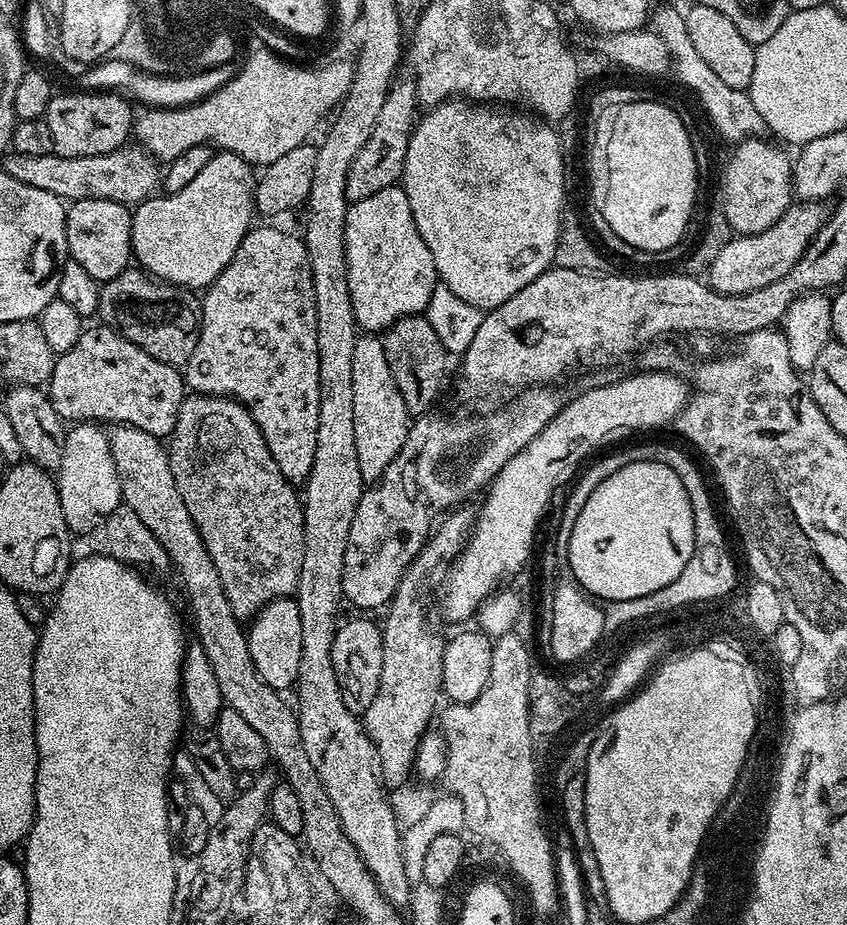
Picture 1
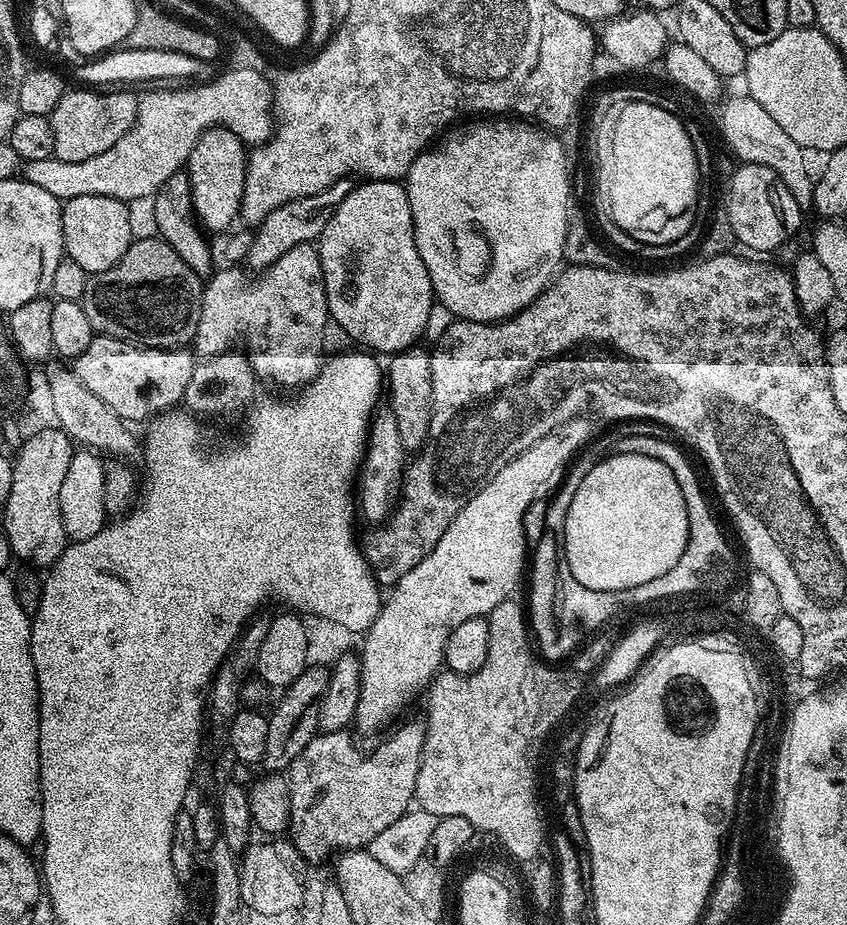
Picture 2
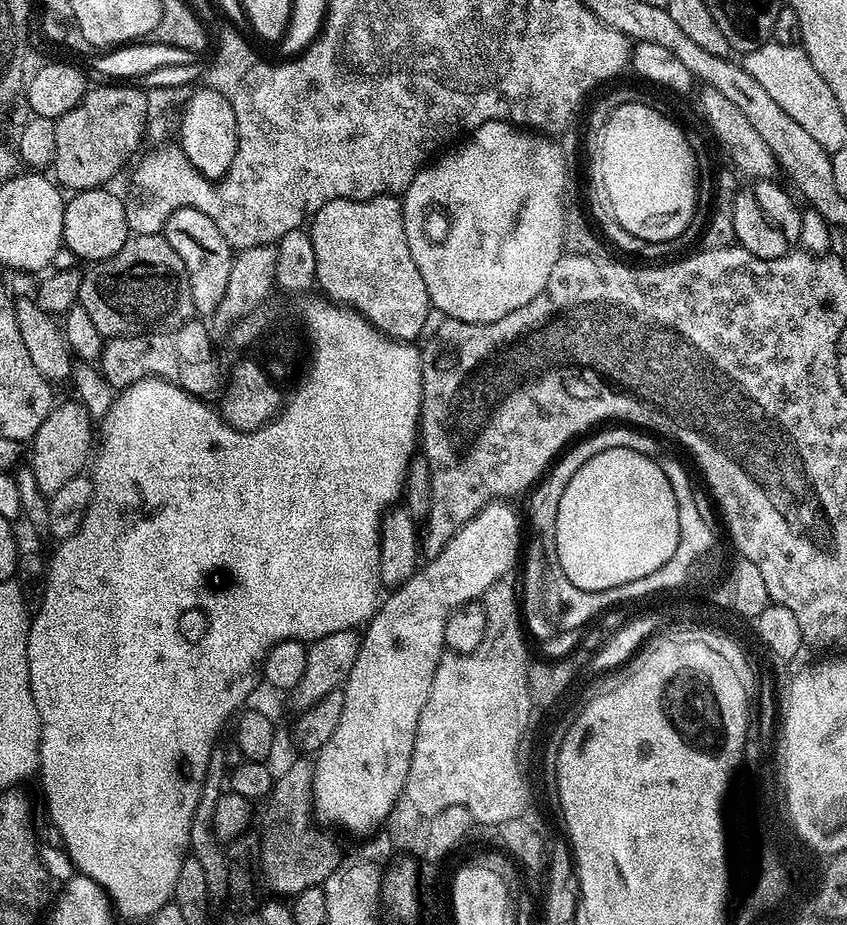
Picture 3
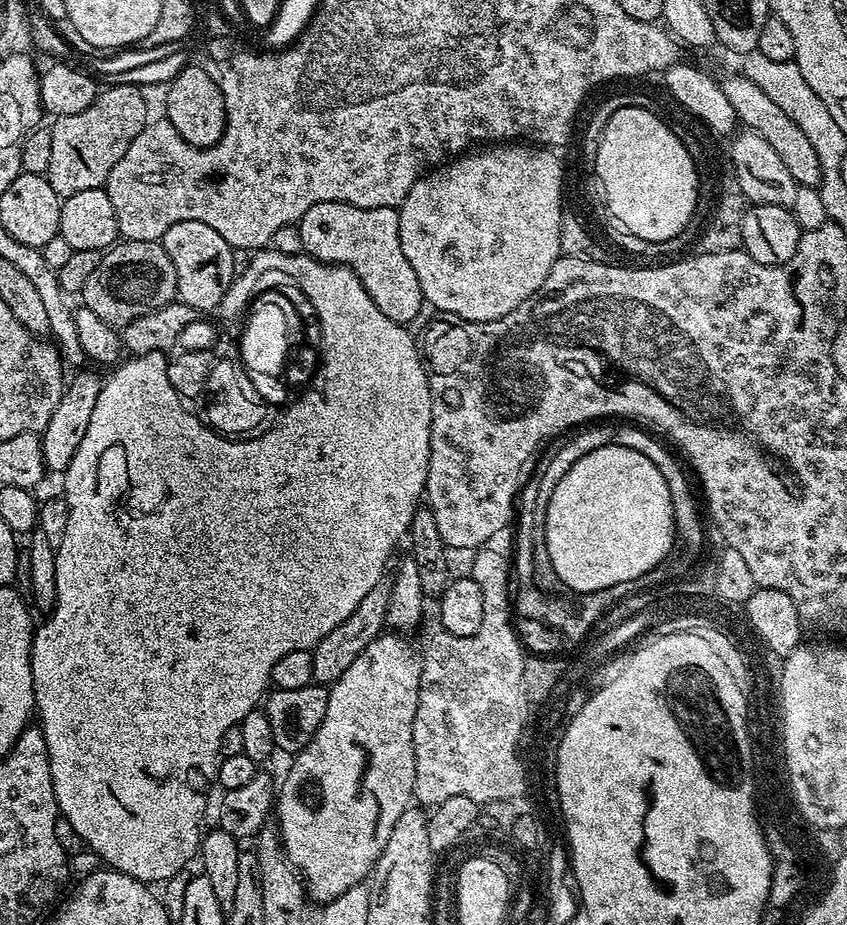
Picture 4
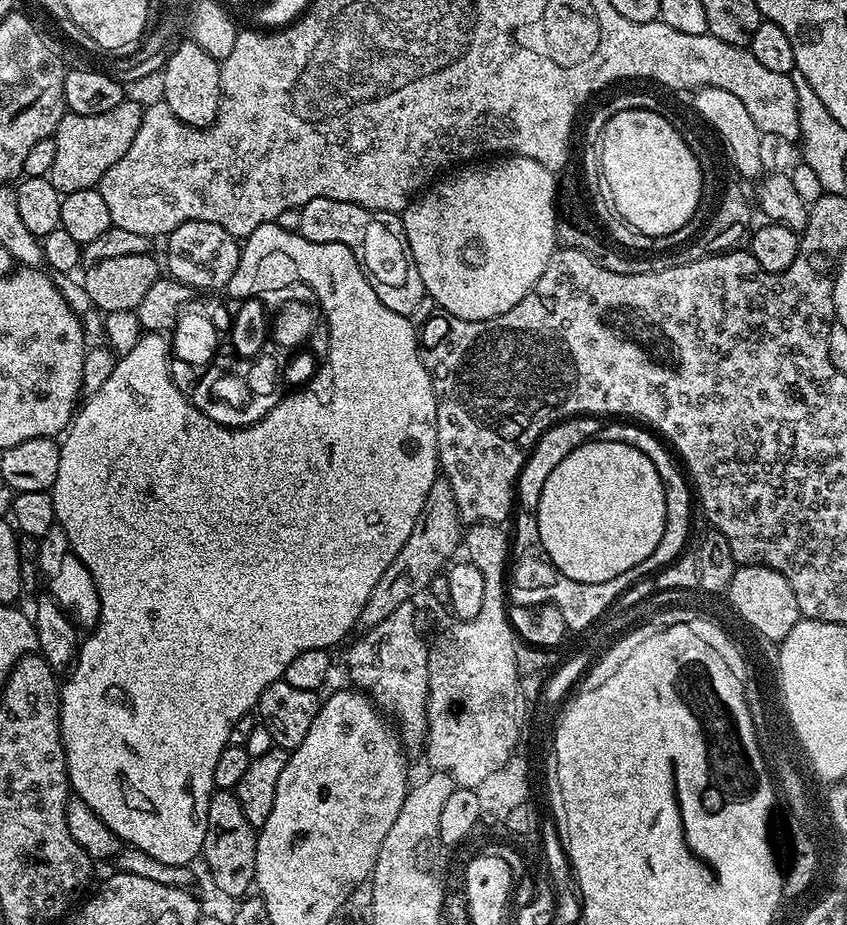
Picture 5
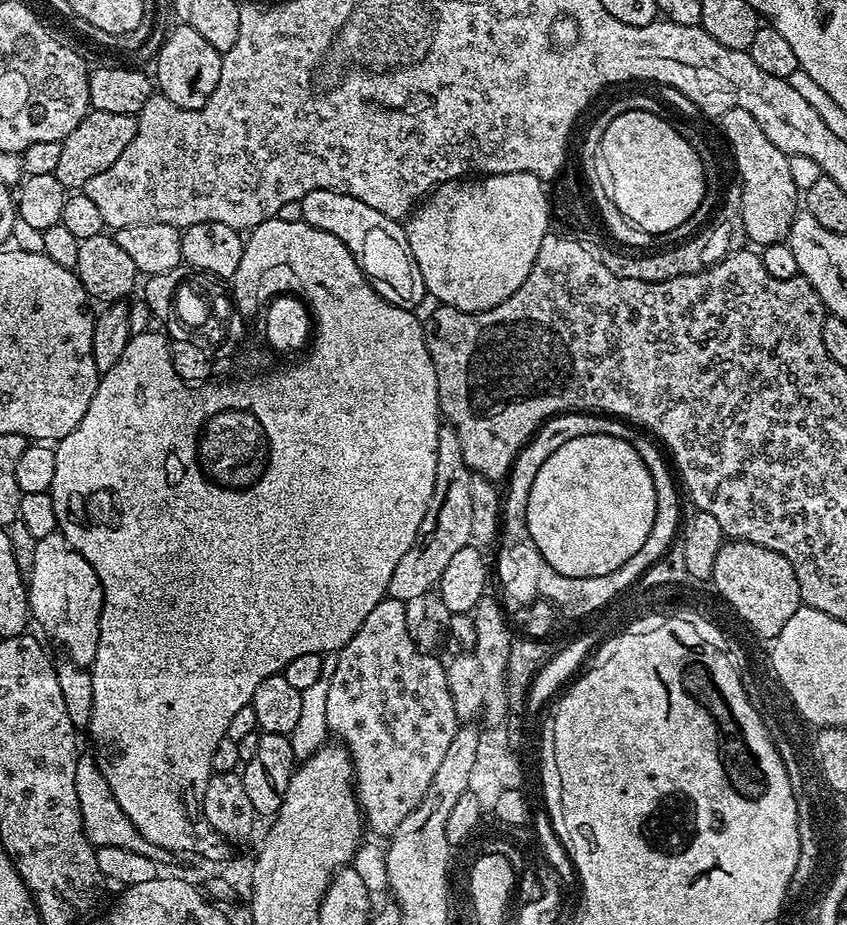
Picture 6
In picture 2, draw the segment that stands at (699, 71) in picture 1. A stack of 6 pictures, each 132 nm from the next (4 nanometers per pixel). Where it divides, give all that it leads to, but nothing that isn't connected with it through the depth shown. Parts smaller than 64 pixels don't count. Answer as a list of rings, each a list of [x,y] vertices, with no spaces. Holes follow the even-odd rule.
[[[741,94],[726,100],[727,98],[721,103],[723,106],[718,128],[727,149],[741,163],[762,165],[774,170],[782,178],[783,184],[790,190],[800,209],[811,209],[815,181],[811,175],[808,176],[805,149],[798,146],[798,142],[795,142],[752,96]]]

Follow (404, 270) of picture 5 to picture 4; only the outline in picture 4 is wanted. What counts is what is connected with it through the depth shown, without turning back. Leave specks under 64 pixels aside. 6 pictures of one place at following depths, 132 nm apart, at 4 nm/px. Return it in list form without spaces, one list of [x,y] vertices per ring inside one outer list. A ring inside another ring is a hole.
[[[318,202],[298,221],[304,252],[324,264],[345,264],[366,286],[374,306],[394,322],[405,326],[426,308],[418,274],[402,254],[398,238],[399,211],[394,208],[359,208],[342,202]]]

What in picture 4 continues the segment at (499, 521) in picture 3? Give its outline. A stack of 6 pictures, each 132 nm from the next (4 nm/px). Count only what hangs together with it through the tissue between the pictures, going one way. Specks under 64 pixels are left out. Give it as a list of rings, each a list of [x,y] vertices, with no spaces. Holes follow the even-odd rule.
[[[388,630],[379,636],[354,663],[338,678],[336,683],[328,688],[328,701],[326,702],[326,718],[322,718],[322,726],[310,738],[310,742],[301,752],[291,757],[292,765],[284,776],[284,784],[279,785],[276,803],[274,805],[275,819],[280,819],[278,831],[280,843],[284,845],[284,855],[297,869],[303,879],[304,886],[309,897],[317,900],[320,906],[325,906],[332,899],[338,898],[340,894],[346,893],[351,887],[363,885],[369,879],[370,873],[376,867],[378,858],[386,846],[386,838],[390,838],[390,830],[394,830],[394,822],[402,818],[404,811],[414,800],[414,778],[416,777],[416,763],[414,762],[414,714],[418,710],[418,694],[420,693],[420,675],[422,674],[422,656],[414,645],[408,641],[409,637],[404,634],[397,634]]]

